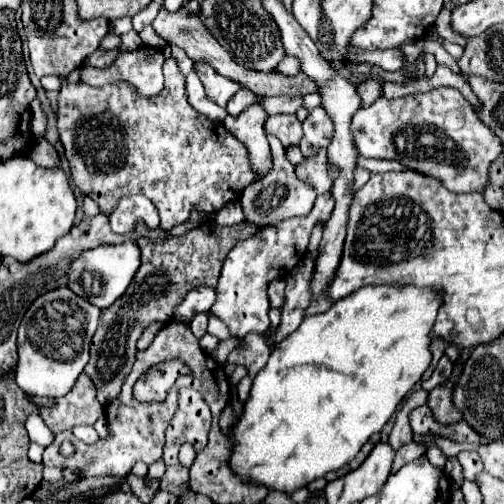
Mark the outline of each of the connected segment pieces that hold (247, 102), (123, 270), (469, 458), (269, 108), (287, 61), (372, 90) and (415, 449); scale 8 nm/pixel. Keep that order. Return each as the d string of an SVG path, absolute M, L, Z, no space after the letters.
M241 88L234 96L229 100L227 104L227 112L230 115L236 116L255 103L257 97L252 94L248 89Z
M126 240L122 244L110 244L110 246L98 246L88 252L82 252L78 260L72 262L72 268L68 272L70 282L68 286L72 292L76 292L80 298L88 300L90 304L98 306L100 310L108 308L116 298L120 298L128 284L132 282L136 270L140 268L140 248L136 242Z
M460 452L460 454L458 454L458 460L460 460L462 468L464 468L466 480L470 480L470 482L474 482L474 484L478 486L476 476L478 476L480 472L484 472L484 464L482 464L478 452Z
M278 96L278 98L262 98L266 102L262 102L262 108L266 110L268 116L272 114L294 114L302 100L300 98L290 98L290 96Z
M284 56L284 60L274 68L274 72L284 74L284 76L292 76L300 72L300 64L296 64L296 60L292 60L292 56Z
M364 80L360 84L356 84L358 92L360 92L360 98L362 98L362 106L368 106L372 104L378 96L382 96L382 82L378 80Z
M410 442L406 446L402 446L398 452L396 452L396 458L394 458L394 464L392 464L392 472L398 472L404 464L420 458L426 454L426 446L424 444L416 444L416 442Z

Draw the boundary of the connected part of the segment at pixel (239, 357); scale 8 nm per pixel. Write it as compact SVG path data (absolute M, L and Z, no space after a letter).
M248 334L244 336L244 346L238 346L228 358L228 364L244 364L248 368L248 376L254 378L266 364L270 356L270 348L262 334Z

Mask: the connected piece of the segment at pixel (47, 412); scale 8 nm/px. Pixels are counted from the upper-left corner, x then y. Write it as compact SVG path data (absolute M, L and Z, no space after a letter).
M82 374L66 396L54 400L52 406L40 406L40 416L52 434L72 430L80 424L94 424L102 416L94 382Z

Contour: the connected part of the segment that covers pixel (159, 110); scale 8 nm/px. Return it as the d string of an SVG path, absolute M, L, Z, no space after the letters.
M166 58L163 64L164 88L158 96L144 100L136 96L126 84L92 88L88 84L64 82L58 96L58 132L70 162L72 182L90 196L102 214L112 214L118 200L130 194L144 194L154 202L160 214L160 228L168 230L190 218L192 210L214 214L228 202L236 202L244 188L256 182L256 170L252 168L248 148L232 136L222 122L214 122L188 102L184 76L174 60Z

